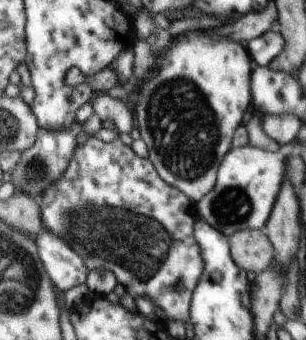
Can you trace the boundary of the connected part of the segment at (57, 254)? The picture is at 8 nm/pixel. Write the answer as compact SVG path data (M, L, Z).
M44 228L36 242L50 279L60 291L68 292L88 281L88 264L84 264L84 258L68 244L68 240L62 240L62 236Z

